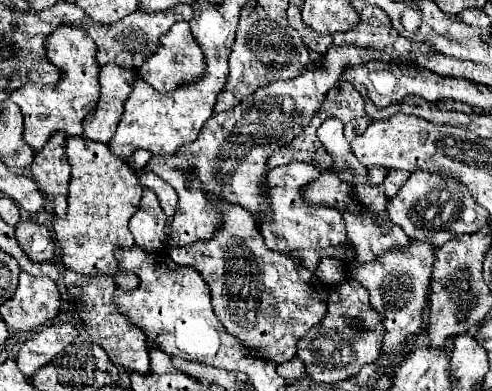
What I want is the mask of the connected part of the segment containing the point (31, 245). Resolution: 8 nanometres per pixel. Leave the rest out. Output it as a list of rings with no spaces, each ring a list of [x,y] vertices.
[[[20,221],[16,225],[16,239],[18,239],[18,245],[24,249],[24,253],[34,263],[50,261],[54,257],[54,251],[56,251],[54,239],[52,239],[48,227],[44,227],[44,225]]]

